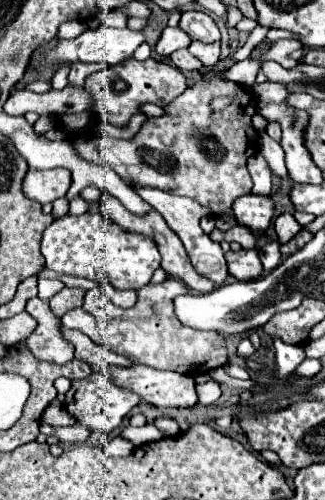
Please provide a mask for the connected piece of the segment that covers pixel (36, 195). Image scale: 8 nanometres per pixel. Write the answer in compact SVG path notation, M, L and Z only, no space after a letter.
M30 169L22 181L22 191L26 191L26 197L44 205L58 197L64 197L70 187L70 179L72 177L68 169Z

